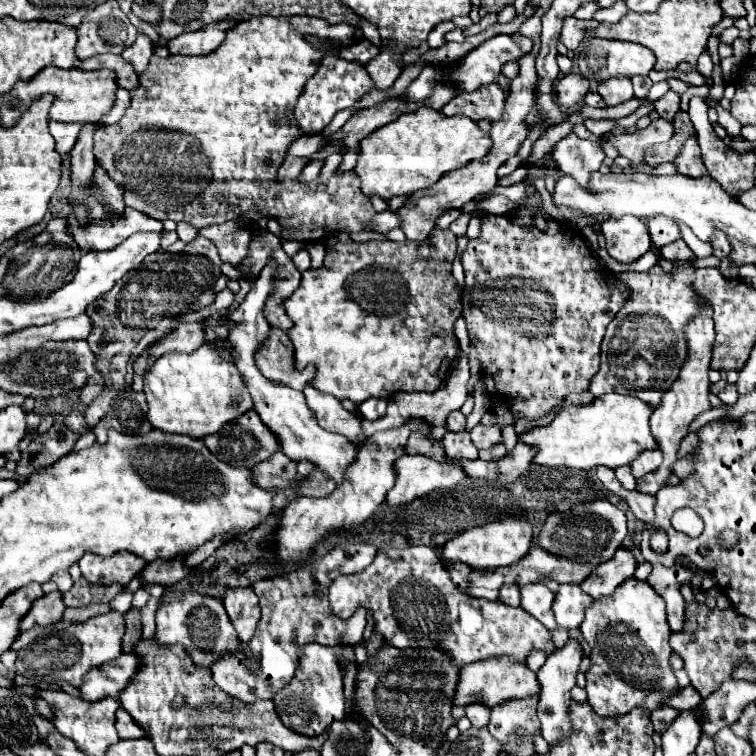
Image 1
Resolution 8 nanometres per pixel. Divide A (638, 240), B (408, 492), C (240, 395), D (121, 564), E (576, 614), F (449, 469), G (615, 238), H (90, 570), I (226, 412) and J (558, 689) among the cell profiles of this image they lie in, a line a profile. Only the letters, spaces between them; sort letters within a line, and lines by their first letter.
A G
B F
C I
D H
E
J

